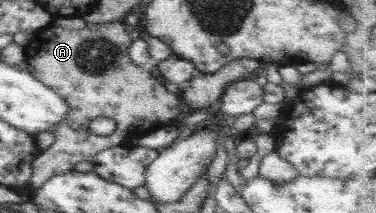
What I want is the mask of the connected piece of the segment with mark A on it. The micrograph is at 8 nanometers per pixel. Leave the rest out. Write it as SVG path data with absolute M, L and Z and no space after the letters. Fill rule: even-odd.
M116 20L110 23L88 24L84 29L78 29L78 31L57 27L52 23L50 26L40 29L34 35L27 49L29 73L50 89L56 90L58 95L62 96L70 106L70 113L66 115L66 119L62 119L58 128L48 132L56 137L54 144L48 149L40 151L38 157L34 158L30 189L36 190L38 187L42 187L47 179L73 170L76 163L88 160L94 154L104 151L108 147L123 145L134 139L144 137L144 135L154 132L168 123L179 121L186 113L186 107L182 104L179 93L168 91L166 82L177 83L181 86L190 82L197 74L194 63L173 54L169 59L157 63L156 69L159 73L154 76L131 61L128 49L134 39L130 32L131 28L124 23L124 20ZM96 117L112 119L116 123L116 130L106 138L96 136L89 129L90 122Z

